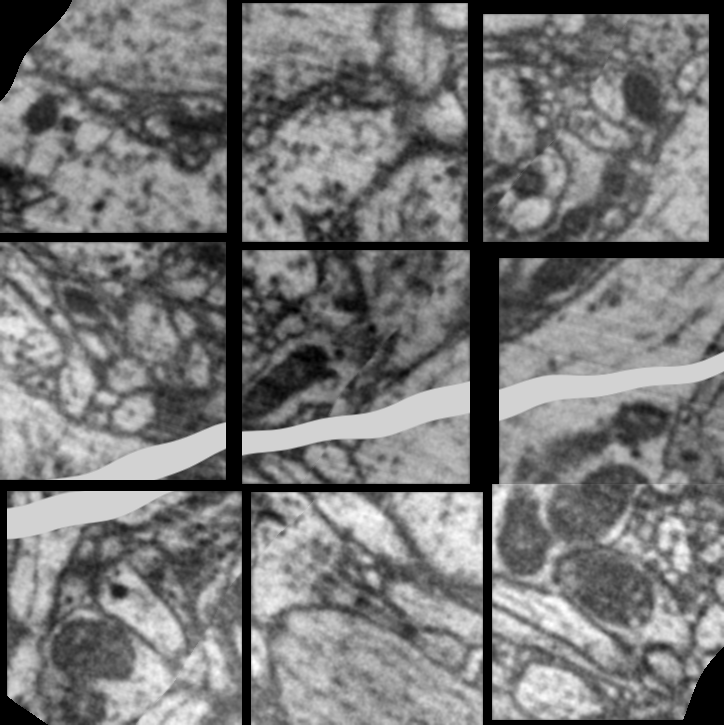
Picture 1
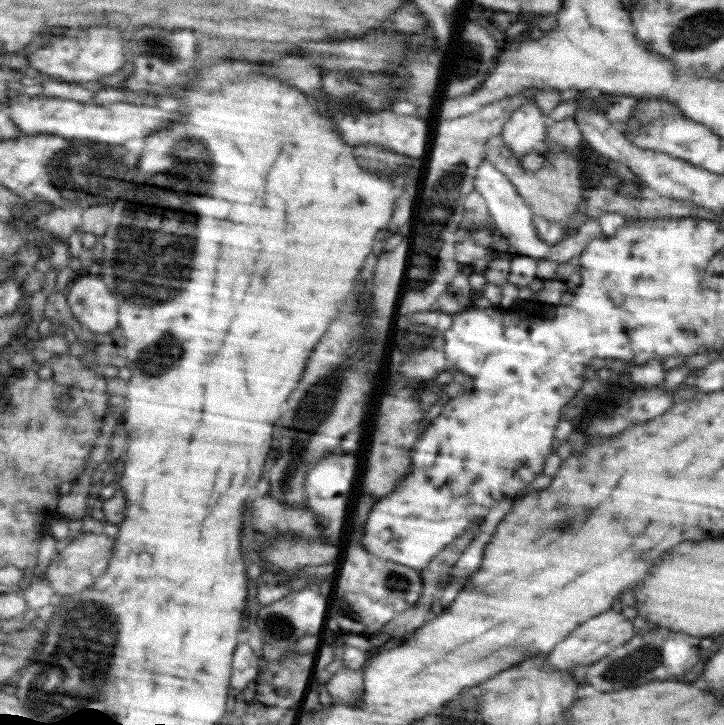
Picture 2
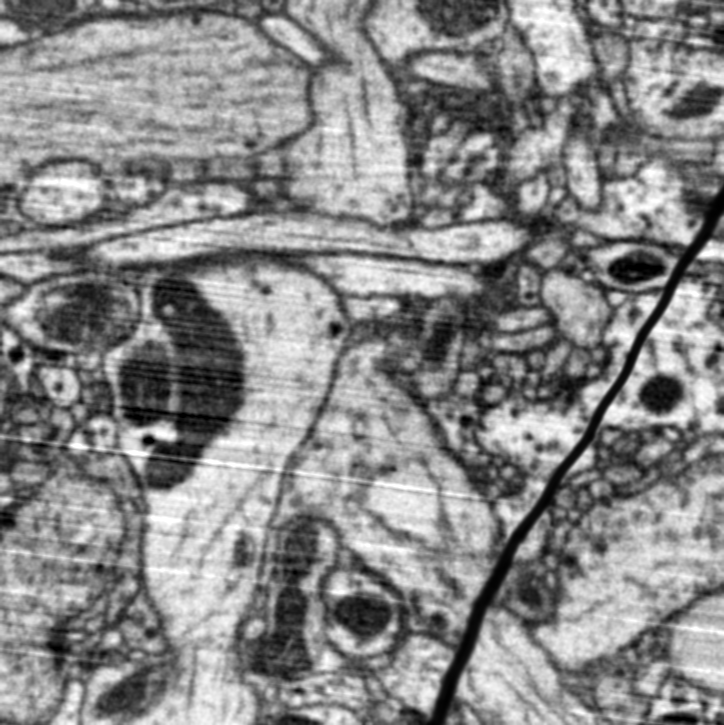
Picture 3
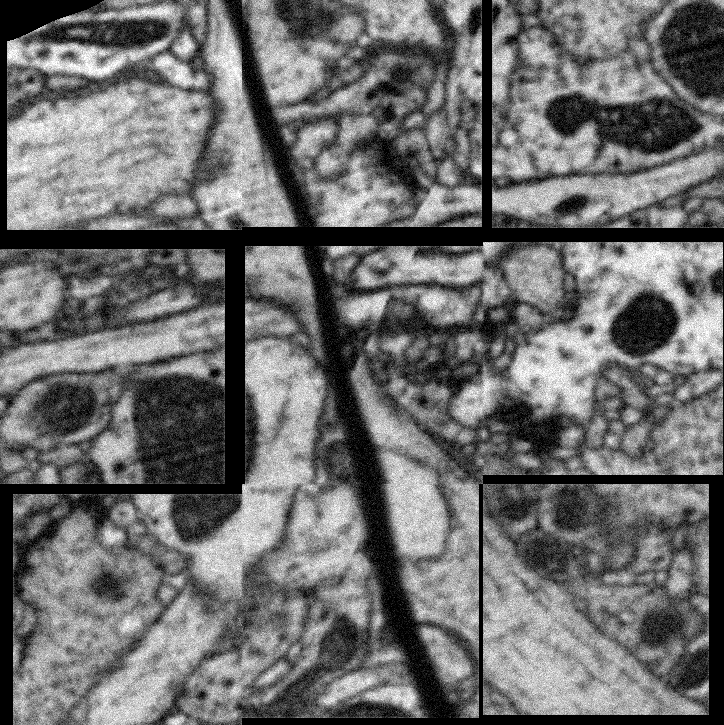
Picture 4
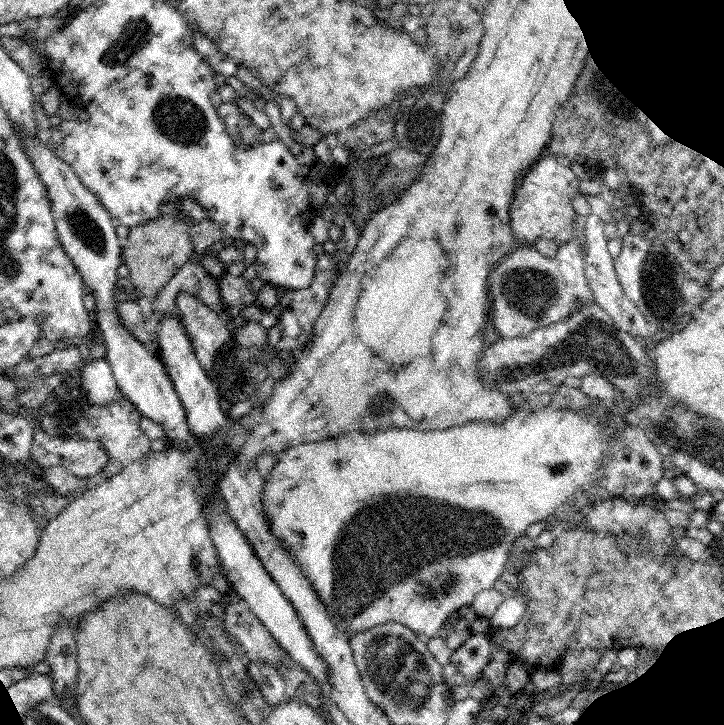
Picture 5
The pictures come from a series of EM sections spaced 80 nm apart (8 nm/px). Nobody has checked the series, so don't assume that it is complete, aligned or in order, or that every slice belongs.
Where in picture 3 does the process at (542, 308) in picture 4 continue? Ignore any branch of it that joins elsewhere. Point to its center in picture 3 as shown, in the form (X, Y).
(580, 311)

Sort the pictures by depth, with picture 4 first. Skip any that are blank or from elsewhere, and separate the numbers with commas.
4, 5, 3, 1, 2

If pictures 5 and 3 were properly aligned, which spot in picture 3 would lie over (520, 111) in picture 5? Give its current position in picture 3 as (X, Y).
(496, 691)

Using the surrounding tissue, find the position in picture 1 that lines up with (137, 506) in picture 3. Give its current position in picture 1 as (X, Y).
(681, 410)

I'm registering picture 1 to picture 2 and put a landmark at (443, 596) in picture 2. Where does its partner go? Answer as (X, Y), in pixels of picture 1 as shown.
(441, 54)

